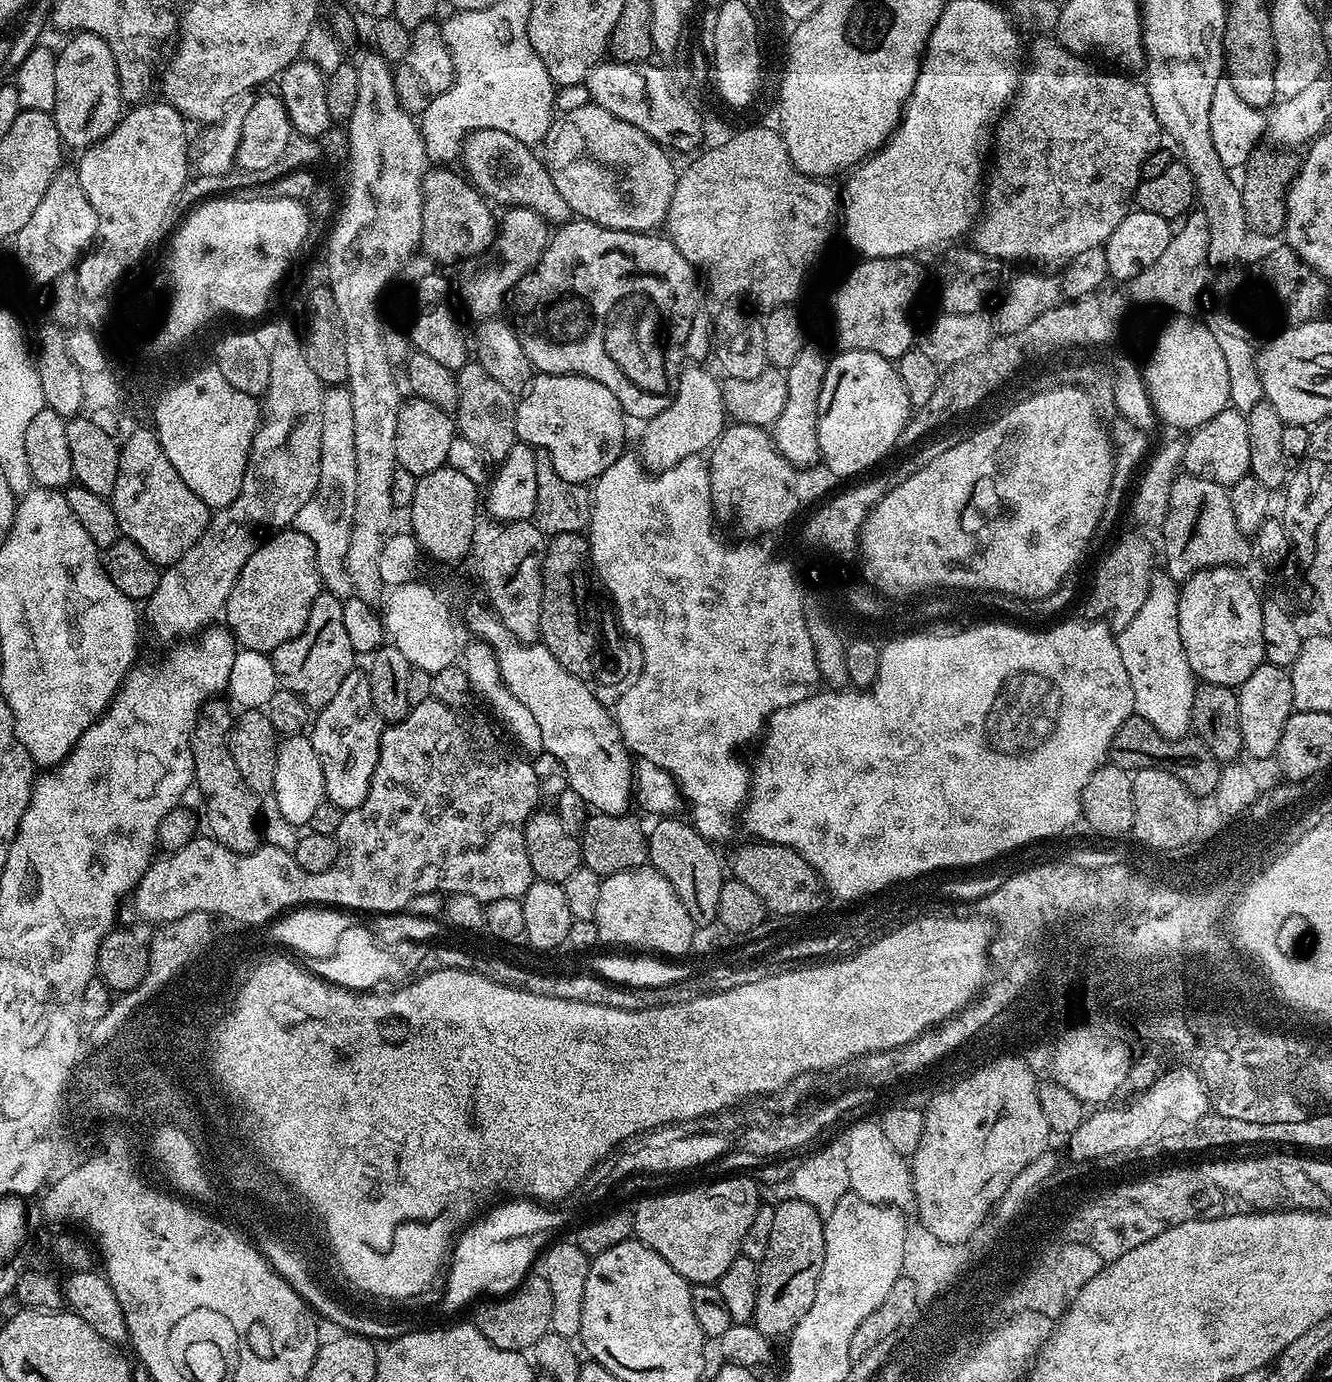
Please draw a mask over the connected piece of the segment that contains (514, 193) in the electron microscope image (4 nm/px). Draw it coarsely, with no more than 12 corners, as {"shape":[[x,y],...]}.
{"shape":[[502,130],[465,136],[461,161],[491,203],[571,219],[533,147]]}

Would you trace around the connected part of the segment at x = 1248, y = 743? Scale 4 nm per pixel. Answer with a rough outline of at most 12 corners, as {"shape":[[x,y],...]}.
{"shape":[[1260,664],[1238,689],[1247,755],[1275,757],[1292,673]]}

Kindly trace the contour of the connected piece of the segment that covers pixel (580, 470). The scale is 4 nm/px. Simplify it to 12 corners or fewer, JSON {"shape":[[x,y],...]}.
{"shape":[[537,375],[516,435],[566,482],[625,455],[625,405],[585,376]]}

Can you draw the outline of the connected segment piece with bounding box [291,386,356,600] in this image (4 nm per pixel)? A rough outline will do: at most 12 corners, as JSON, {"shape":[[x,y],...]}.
{"shape":[[322,402],[320,485],[291,527],[314,542],[323,587],[351,595],[354,402]]}

